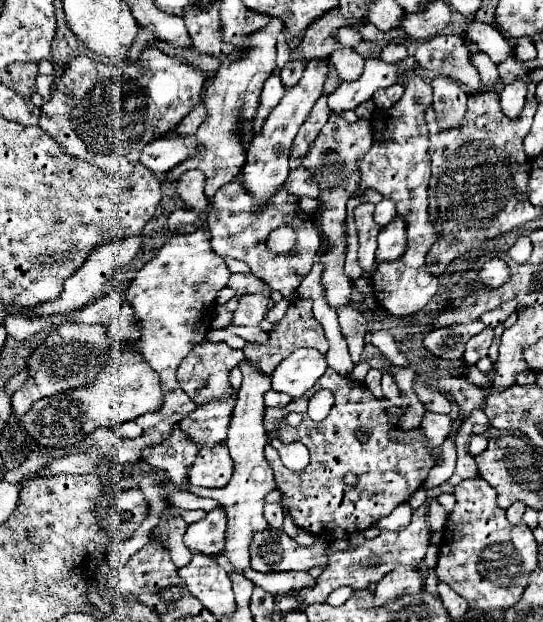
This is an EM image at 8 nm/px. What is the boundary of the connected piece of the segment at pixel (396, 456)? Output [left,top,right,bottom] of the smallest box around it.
[266,367,434,541]

